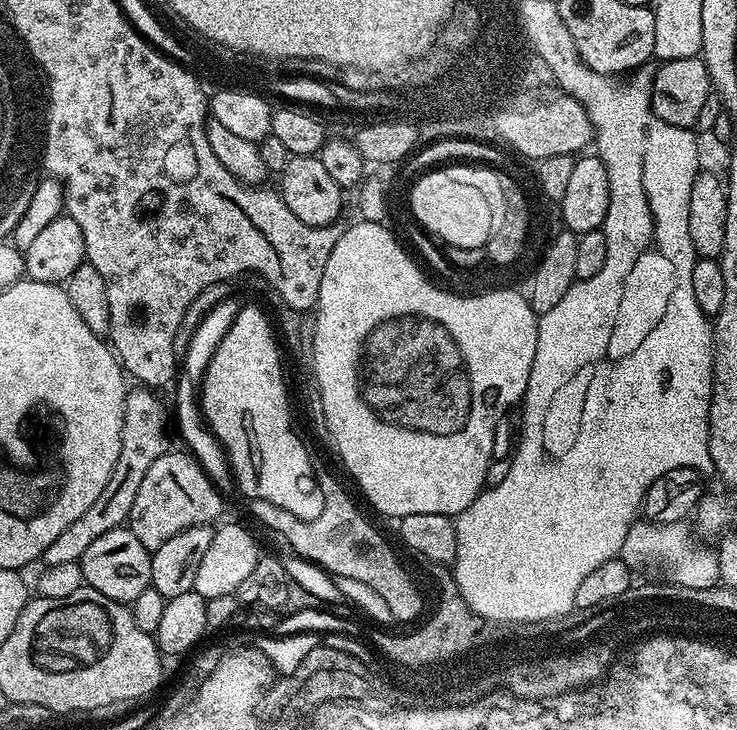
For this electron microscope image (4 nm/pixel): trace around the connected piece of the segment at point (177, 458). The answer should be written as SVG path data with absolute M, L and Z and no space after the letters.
M169 450L162 454L162 458L156 459L150 470L146 470L146 478L142 478L142 486L138 486L138 494L134 497L134 506L130 506L126 527L138 542L142 542L142 546L154 553L162 542L190 526L219 521L220 511L224 508L220 500L224 501L222 493L212 484L195 457L184 450Z

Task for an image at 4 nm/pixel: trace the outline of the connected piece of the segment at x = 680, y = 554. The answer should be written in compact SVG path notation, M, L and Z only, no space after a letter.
M652 521L637 522L630 526L626 534L626 542L622 546L620 556L625 564L654 565L662 570L663 574L674 580L681 589L698 592L702 588L719 585L720 571L715 553L700 546L694 548L684 541L681 525L655 524Z

